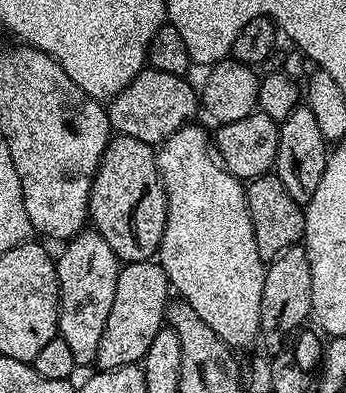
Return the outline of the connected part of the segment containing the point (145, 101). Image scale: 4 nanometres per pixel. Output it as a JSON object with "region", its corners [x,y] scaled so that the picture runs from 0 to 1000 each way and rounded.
{"region":[[[436,170],[413,178],[353,226],[347,239],[315,254],[309,293],[318,323],[338,341],[393,349],[436,369],[457,369],[578,282],[578,247],[566,226],[523,191],[477,186]]]}

